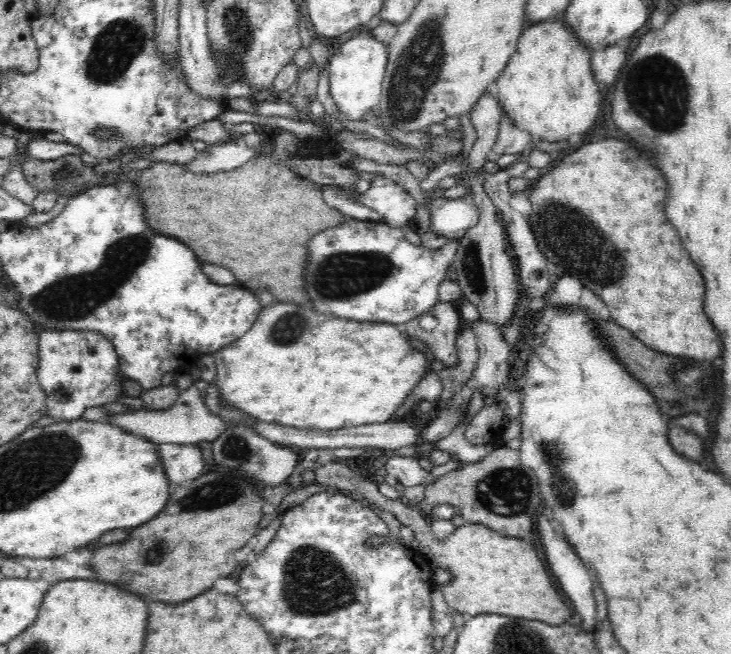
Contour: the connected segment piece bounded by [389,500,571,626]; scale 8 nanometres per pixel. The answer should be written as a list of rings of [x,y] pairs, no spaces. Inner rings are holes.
[[[394,501],[390,506],[390,512],[396,516],[402,525],[409,526],[414,531],[415,540],[419,544],[418,549],[423,553],[429,563],[438,568],[444,568],[452,575],[448,584],[442,585],[441,591],[448,606],[454,611],[460,612],[466,618],[478,616],[479,613],[502,612],[502,616],[518,617],[528,620],[539,620],[552,626],[558,626],[567,622],[571,617],[568,606],[560,600],[560,596],[554,592],[552,580],[542,566],[538,554],[526,540],[518,540],[518,537],[504,536],[494,532],[482,523],[464,523],[444,540],[438,540],[432,535],[430,521],[426,516],[411,504],[404,501]]]

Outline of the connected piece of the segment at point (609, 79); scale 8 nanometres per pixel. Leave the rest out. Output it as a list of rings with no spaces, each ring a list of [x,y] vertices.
[[[622,43],[614,44],[604,49],[600,48],[591,55],[592,76],[596,84],[602,87],[602,82],[612,84],[622,70],[624,52],[620,50]]]

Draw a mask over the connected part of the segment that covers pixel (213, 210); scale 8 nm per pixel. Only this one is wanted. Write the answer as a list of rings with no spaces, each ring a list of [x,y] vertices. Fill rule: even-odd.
[[[279,129],[272,133],[269,143],[272,148],[270,154],[260,153],[234,169],[202,173],[192,171],[184,164],[160,161],[154,163],[152,168],[130,172],[118,178],[128,180],[126,186],[136,191],[138,203],[144,202],[146,222],[152,230],[182,240],[194,250],[200,262],[230,268],[230,272],[234,272],[235,283],[244,289],[252,291],[254,288],[267,288],[278,303],[307,305],[308,296],[302,292],[302,284],[298,284],[298,276],[302,276],[302,256],[307,256],[302,244],[306,244],[306,236],[310,236],[310,232],[318,232],[318,228],[331,228],[342,222],[344,217],[338,210],[330,209],[324,203],[323,195],[314,184],[310,184],[287,165],[279,164],[278,159],[286,160],[299,154],[298,149],[304,143],[296,134]]]

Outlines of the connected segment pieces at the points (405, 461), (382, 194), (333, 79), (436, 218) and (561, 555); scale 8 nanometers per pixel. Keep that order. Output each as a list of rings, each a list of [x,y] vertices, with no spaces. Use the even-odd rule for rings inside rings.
[[[394,455],[386,459],[384,469],[387,474],[391,474],[404,486],[416,486],[417,484],[429,485],[443,474],[452,472],[458,468],[458,462],[448,460],[443,465],[434,467],[433,471],[426,473],[418,463],[417,457],[406,457]]]
[[[383,174],[375,175],[379,178],[374,178],[370,189],[358,194],[355,200],[374,210],[392,228],[414,227],[417,202],[398,183],[386,179]]]
[[[360,30],[343,43],[332,46],[329,66],[329,88],[339,112],[348,120],[364,120],[378,108],[386,72],[388,47],[374,39],[370,31]]]
[[[468,196],[456,200],[436,198],[431,202],[431,214],[433,232],[451,241],[462,241],[468,229],[480,220],[480,209]]]
[[[545,515],[539,516],[536,530],[538,530],[538,536],[540,536],[540,542],[542,542],[542,548],[544,548],[544,556],[546,556],[546,562],[550,565],[550,572],[552,576],[556,576],[556,584],[560,586],[560,590],[566,593],[566,596],[570,598],[572,606],[576,608],[576,614],[581,618],[581,629],[584,632],[595,632],[596,626],[596,601],[592,594],[594,582],[586,570],[586,566],[582,562],[582,559],[578,558],[576,551],[570,547],[570,543],[566,542],[564,534],[556,526],[554,521],[550,521]]]

